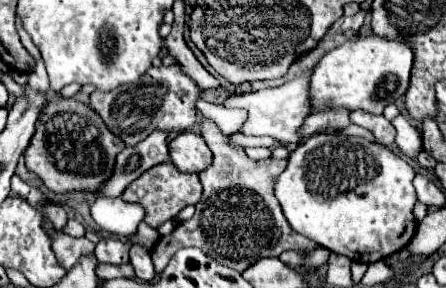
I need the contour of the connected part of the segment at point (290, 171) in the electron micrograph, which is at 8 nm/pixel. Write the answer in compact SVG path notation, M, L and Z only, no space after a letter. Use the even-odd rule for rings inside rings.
M341 132L313 134L289 154L287 168L277 178L275 196L295 232L335 254L347 256L349 260L371 264L399 252L415 234L417 222L413 218L413 206L417 202L417 194L413 178L415 170L385 146L355 136L343 136Z

